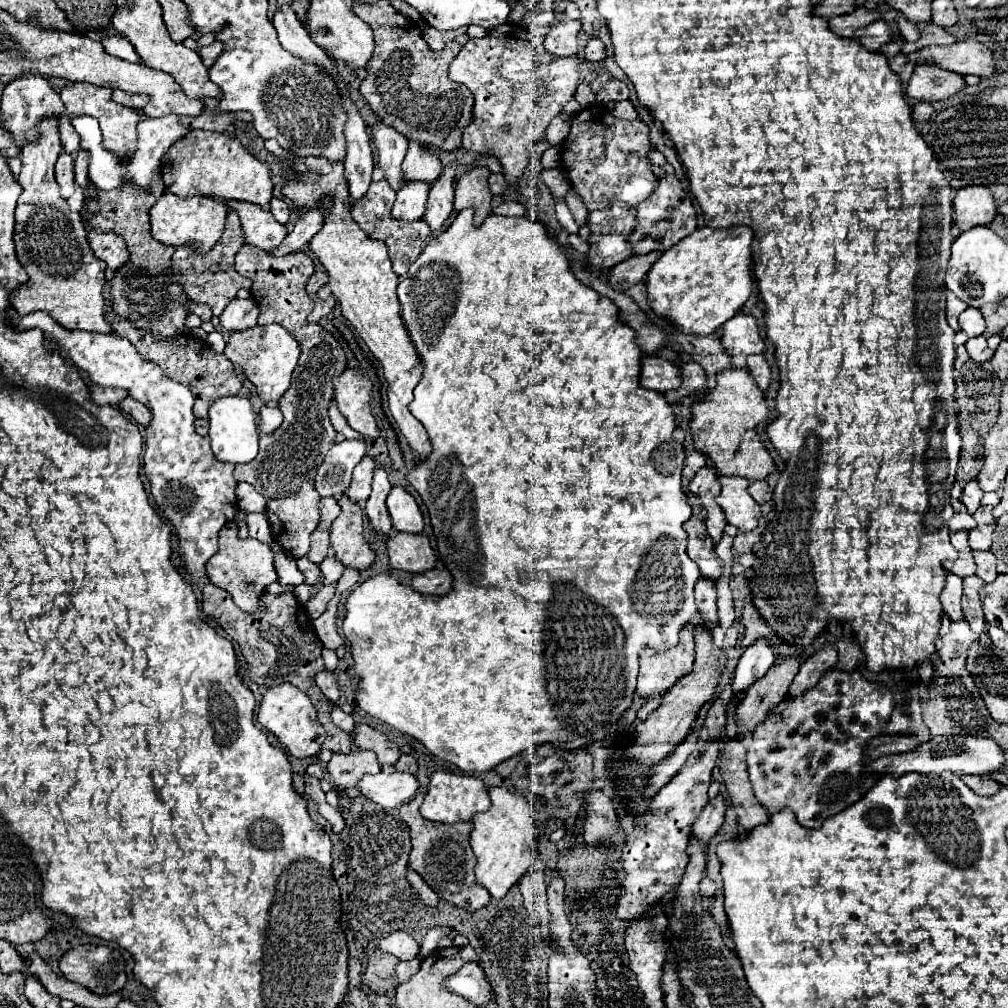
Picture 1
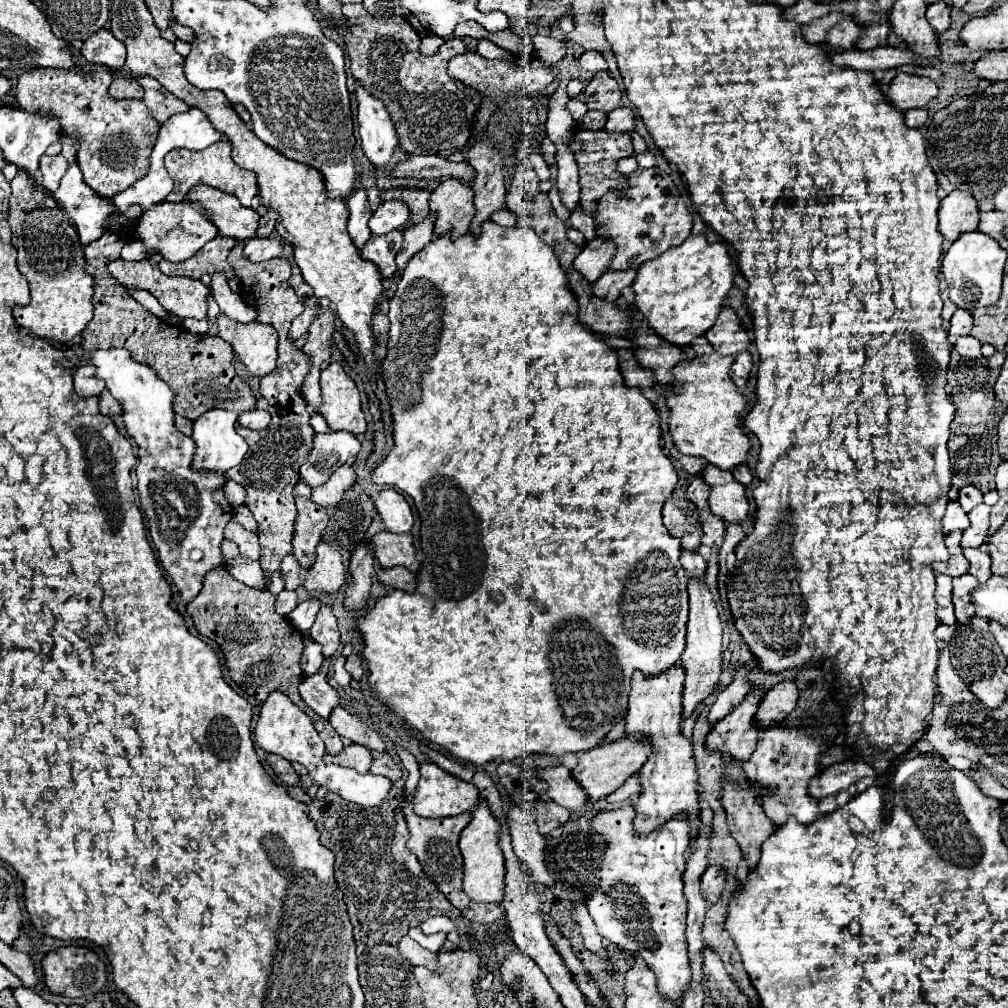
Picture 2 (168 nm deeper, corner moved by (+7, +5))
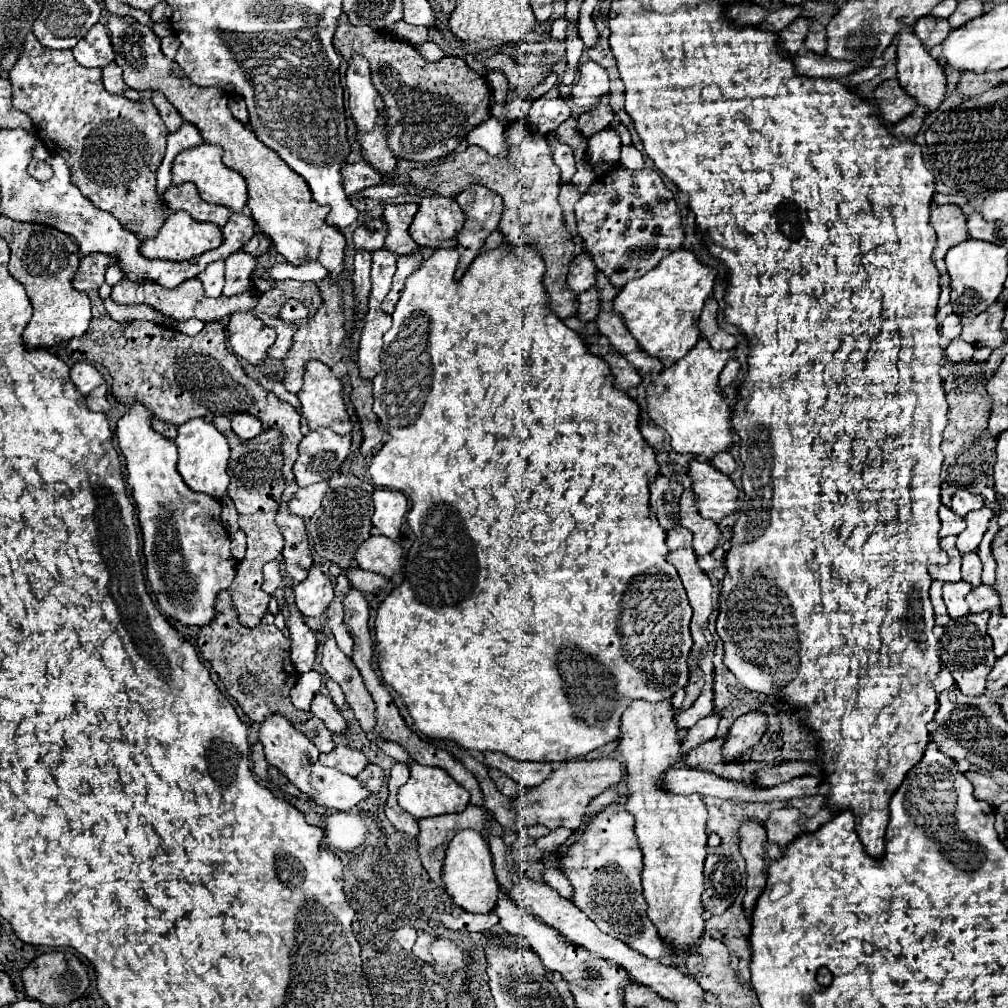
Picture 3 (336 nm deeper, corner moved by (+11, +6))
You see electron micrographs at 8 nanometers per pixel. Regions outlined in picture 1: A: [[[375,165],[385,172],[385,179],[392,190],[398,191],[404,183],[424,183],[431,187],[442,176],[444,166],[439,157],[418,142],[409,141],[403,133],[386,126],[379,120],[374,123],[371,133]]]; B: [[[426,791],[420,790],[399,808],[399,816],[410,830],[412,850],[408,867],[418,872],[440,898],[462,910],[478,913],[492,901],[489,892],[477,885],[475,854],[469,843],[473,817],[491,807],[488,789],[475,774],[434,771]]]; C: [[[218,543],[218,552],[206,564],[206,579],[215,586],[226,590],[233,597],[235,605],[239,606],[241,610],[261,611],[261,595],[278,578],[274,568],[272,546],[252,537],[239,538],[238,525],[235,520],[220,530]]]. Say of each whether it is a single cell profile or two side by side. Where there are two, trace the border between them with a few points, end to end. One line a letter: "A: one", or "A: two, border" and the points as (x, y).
A: two, border (410, 141), (400, 165), (403, 183)
B: two, border (426, 791), (419, 806), (419, 812), (423, 817), (445, 823), (461, 820), (471, 821)
C: one

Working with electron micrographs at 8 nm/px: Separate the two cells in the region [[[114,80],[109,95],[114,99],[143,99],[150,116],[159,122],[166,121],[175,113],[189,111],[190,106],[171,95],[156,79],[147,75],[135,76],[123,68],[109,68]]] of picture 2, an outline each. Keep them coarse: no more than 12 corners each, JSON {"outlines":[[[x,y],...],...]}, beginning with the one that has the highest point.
{"outlines":[[[109,68],[113,76],[139,82],[144,104],[159,122],[190,106],[171,95],[156,79],[135,76],[123,68]],[[114,76],[109,95],[114,99],[143,99],[139,82]]]}

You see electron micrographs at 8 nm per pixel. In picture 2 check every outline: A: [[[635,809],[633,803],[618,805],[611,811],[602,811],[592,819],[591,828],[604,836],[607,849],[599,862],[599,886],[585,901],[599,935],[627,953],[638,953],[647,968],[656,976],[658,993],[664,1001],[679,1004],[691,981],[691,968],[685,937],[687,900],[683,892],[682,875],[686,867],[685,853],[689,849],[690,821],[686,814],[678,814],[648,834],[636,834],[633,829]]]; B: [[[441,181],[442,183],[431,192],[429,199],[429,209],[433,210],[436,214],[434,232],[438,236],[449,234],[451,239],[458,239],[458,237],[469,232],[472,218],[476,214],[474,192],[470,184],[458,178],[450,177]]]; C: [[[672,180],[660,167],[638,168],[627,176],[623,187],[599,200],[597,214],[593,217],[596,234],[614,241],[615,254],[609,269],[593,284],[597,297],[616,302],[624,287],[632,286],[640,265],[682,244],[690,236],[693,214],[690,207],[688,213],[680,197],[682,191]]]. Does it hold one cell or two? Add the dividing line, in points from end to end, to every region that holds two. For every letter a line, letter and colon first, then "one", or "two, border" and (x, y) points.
A: one
B: one
C: two, border (609, 269), (623, 269), (636, 269)

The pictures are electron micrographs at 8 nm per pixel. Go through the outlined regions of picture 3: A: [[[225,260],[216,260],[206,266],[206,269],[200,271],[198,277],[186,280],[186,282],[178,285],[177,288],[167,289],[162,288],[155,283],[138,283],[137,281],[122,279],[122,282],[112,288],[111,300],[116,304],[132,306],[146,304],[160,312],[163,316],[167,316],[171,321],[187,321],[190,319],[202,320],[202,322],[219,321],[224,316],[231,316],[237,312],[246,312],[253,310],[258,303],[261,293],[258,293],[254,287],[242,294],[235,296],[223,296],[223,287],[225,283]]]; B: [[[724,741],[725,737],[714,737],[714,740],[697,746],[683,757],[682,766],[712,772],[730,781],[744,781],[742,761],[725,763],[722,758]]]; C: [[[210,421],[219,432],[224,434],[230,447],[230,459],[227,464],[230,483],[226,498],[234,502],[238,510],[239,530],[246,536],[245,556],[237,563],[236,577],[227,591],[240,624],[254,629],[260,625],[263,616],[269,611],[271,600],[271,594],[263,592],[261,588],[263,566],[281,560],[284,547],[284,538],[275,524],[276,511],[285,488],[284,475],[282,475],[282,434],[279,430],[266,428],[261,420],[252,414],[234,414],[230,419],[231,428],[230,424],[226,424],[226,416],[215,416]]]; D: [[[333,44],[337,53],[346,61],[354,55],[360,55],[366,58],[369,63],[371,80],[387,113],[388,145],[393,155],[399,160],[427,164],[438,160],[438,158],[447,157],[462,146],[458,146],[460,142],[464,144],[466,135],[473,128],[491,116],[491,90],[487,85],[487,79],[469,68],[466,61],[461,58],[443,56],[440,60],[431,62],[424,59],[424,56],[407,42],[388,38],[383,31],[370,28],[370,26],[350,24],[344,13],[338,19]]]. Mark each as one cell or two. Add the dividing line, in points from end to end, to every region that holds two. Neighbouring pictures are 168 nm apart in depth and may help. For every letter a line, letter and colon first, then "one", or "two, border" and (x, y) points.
A: two, border (198, 277), (204, 291), (209, 296), (216, 297), (221, 295)
B: one
C: two, border (231, 427), (232, 431), (243, 441), (252, 439), (266, 428)
D: one

